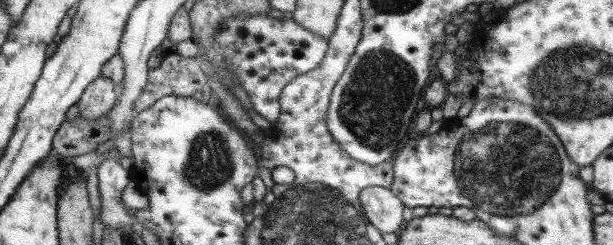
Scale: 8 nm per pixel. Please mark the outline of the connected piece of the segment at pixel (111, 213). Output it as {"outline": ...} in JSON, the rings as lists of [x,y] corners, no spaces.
{"outline":[[[116,148],[110,149],[107,158],[97,167],[100,199],[98,219],[103,227],[111,229],[120,229],[123,225],[131,223],[121,202],[121,193],[132,177],[130,172],[117,162],[119,155]]]}

